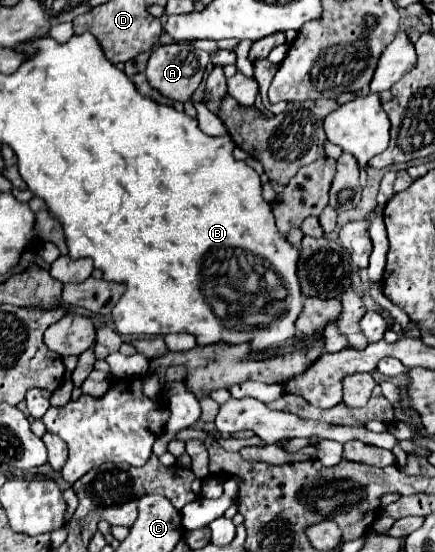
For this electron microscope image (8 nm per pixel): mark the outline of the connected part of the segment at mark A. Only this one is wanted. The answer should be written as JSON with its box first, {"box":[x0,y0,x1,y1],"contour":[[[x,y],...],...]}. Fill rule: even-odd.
{"box":[146,43,210,101],"contour":[[[168,43],[168,45],[158,45],[152,49],[152,55],[146,65],[146,79],[148,83],[158,89],[164,97],[176,99],[176,101],[190,101],[198,85],[202,83],[206,65],[210,61],[210,55],[202,49],[196,49],[192,43]]]}

